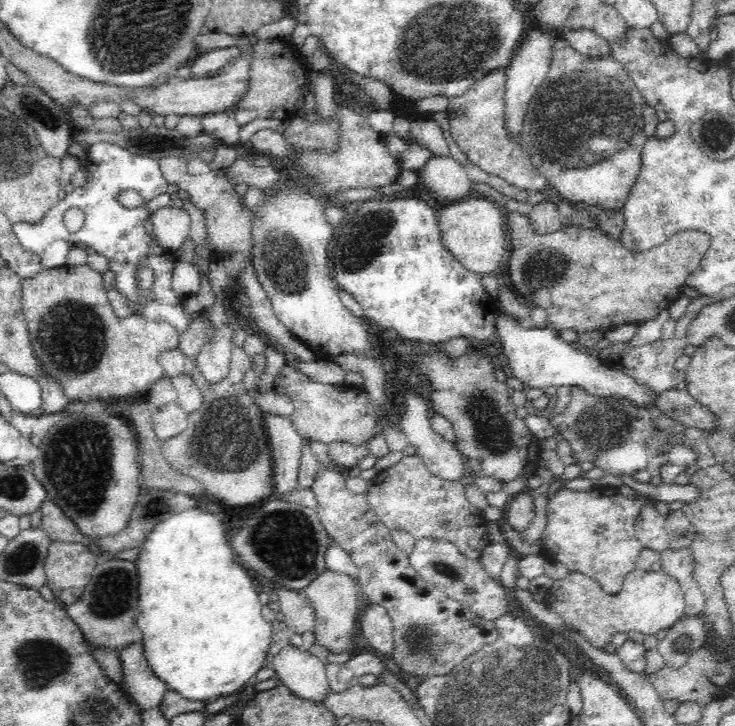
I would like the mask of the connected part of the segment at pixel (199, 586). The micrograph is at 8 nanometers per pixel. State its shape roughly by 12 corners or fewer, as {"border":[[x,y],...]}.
{"border":[[208,510],[136,560],[144,656],[190,702],[240,692],[272,624]]}

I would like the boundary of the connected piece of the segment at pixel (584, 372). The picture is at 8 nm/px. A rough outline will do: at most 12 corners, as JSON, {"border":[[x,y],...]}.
{"border":[[496,312],[512,376],[526,388],[580,386],[592,396],[658,406],[624,368],[560,332]]}

